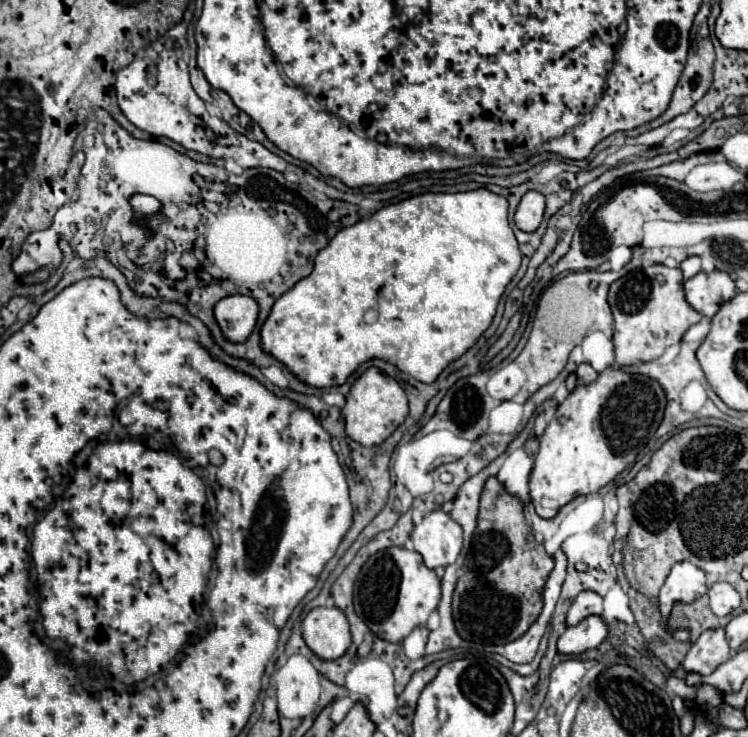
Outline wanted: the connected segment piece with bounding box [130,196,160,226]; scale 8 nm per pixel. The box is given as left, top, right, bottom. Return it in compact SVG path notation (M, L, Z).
M132 196L132 198L130 198L130 204L132 204L136 216L140 218L138 224L142 224L142 226L146 226L146 220L142 220L142 218L148 216L148 214L158 212L158 208L160 208L158 200L152 198L152 196Z

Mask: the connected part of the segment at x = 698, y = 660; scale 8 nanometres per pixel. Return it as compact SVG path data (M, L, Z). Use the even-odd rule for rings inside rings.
M722 628L706 630L700 634L700 638L692 644L684 658L684 672L694 672L700 676L712 674L722 662L726 662L732 656L730 646L726 642L726 634Z

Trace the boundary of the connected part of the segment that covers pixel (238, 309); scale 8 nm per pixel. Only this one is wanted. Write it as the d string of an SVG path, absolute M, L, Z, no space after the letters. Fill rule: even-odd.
M232 294L216 304L214 316L228 340L244 342L256 326L258 302L252 296Z

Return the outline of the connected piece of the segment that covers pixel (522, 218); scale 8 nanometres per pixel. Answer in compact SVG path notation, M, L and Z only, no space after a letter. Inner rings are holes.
M526 192L520 200L520 206L516 210L514 216L514 224L522 230L522 232L534 232L544 216L544 206L546 200L540 192Z

